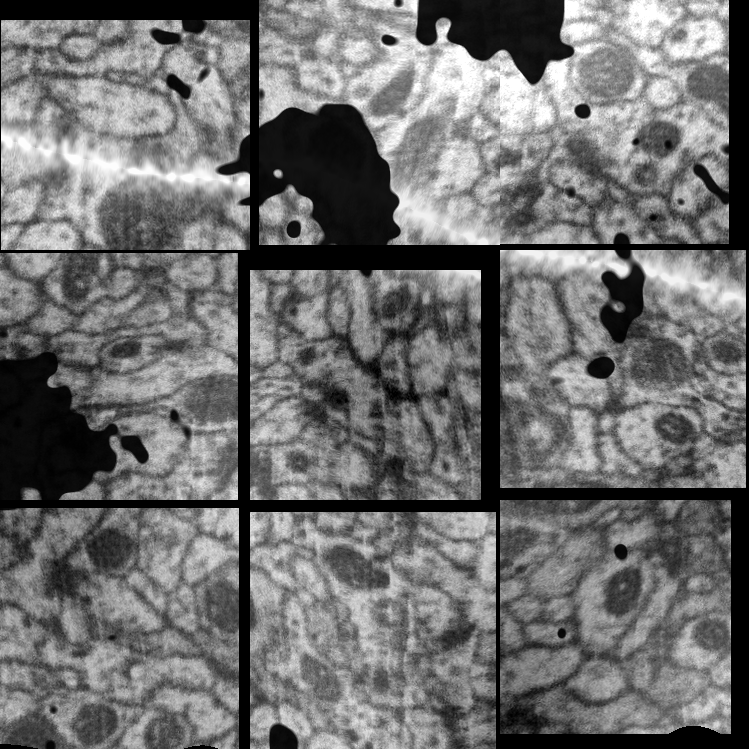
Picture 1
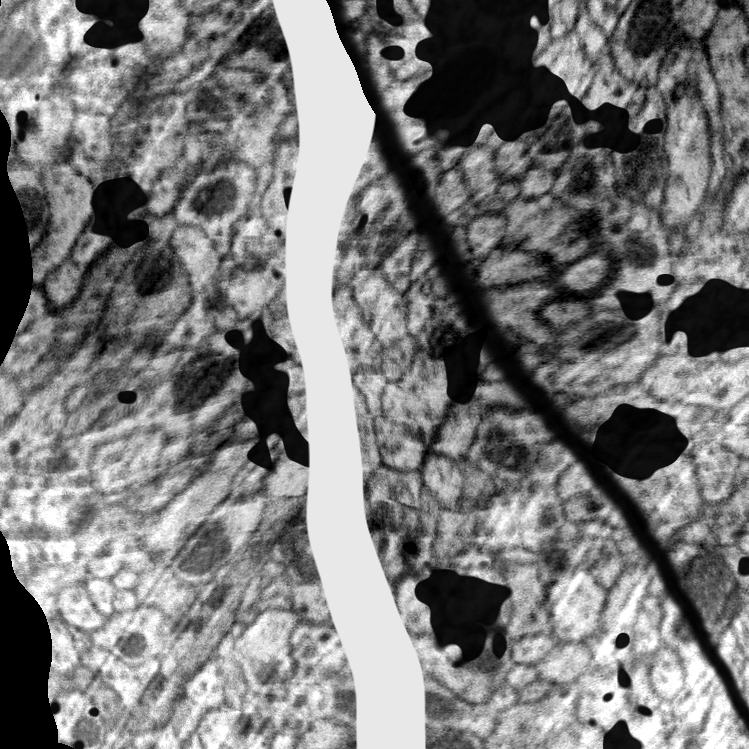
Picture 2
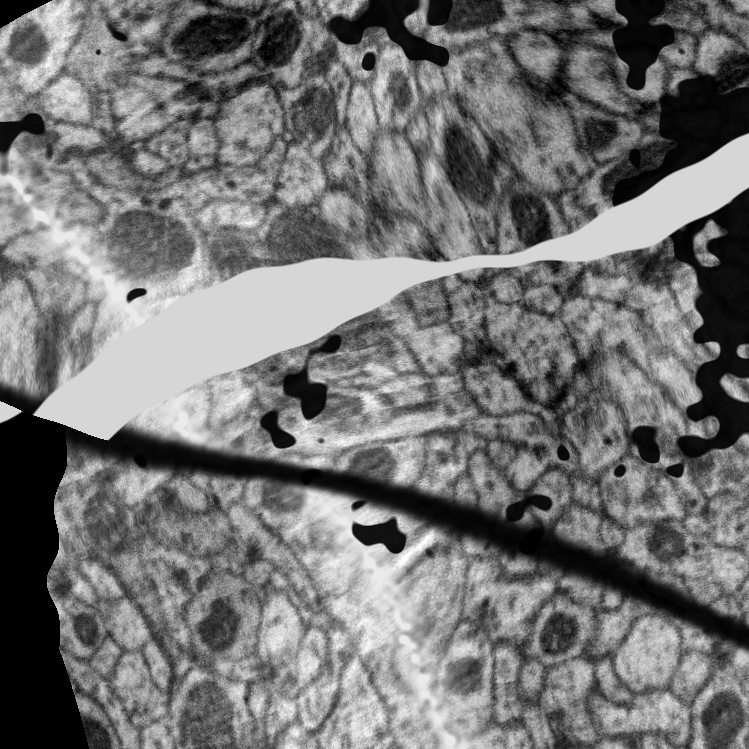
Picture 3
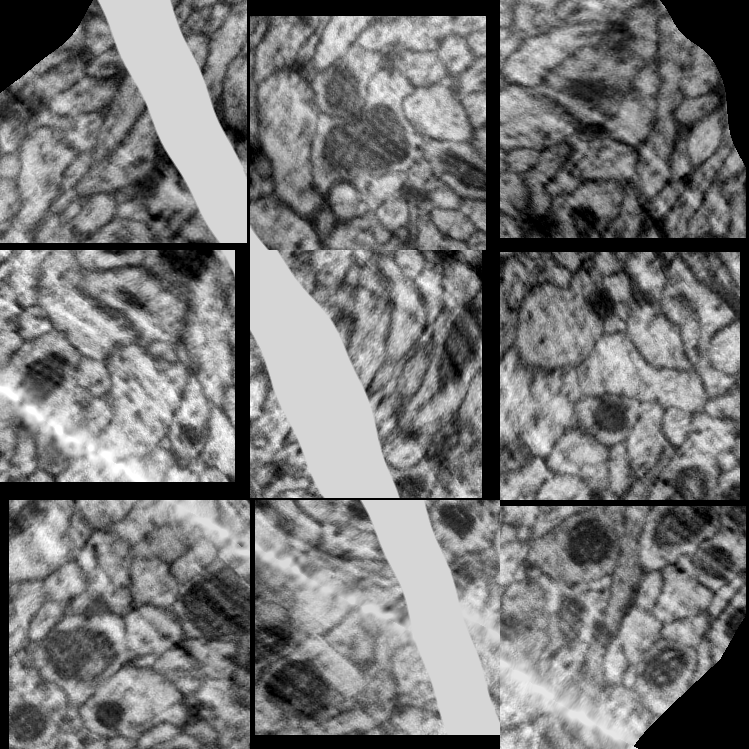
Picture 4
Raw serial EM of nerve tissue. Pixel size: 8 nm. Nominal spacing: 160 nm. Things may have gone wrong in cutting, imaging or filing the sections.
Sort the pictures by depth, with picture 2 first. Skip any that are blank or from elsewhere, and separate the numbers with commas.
2, 1, 4, 3

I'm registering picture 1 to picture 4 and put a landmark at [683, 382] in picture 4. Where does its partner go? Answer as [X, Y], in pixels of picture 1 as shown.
[34, 579]

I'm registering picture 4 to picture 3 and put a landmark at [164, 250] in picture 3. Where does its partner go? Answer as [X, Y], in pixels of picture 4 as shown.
[301, 675]

